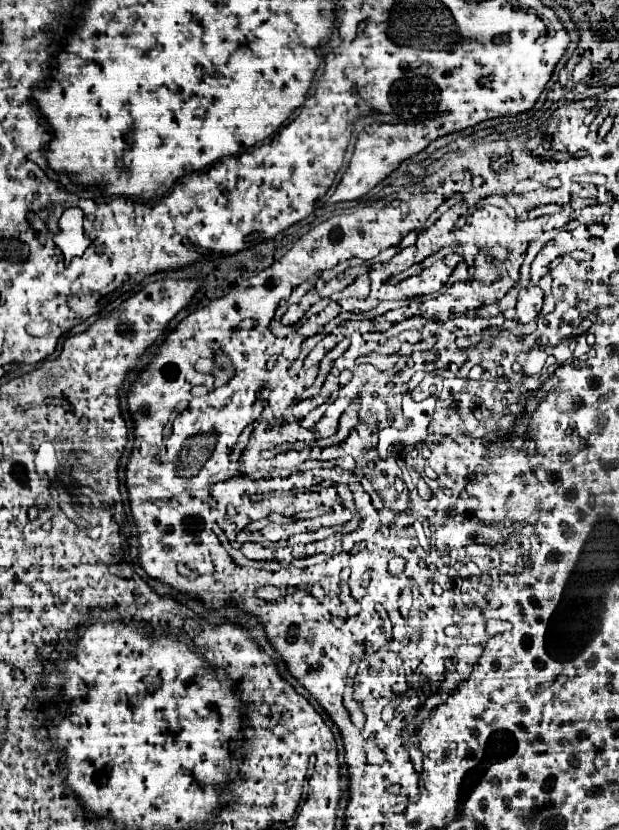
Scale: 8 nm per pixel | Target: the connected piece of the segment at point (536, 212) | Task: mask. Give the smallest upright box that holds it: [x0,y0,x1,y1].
[528,204,562,219]

